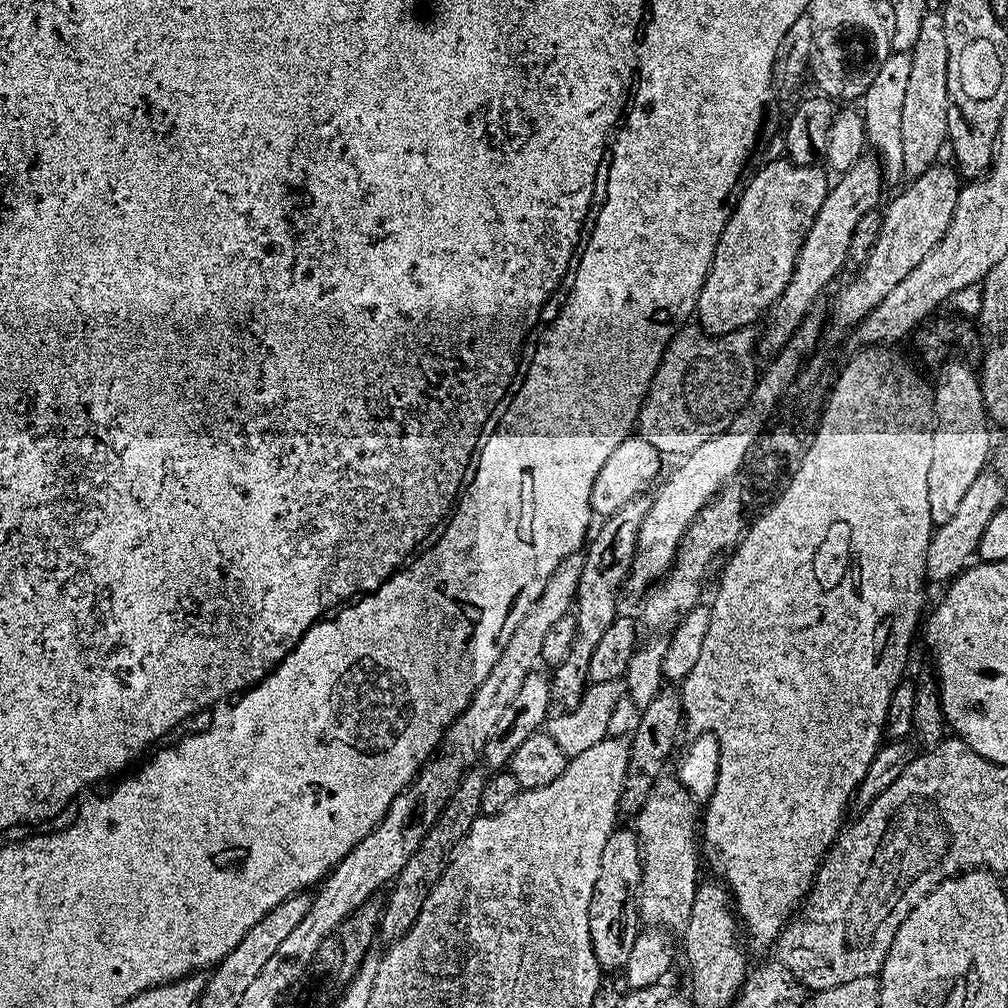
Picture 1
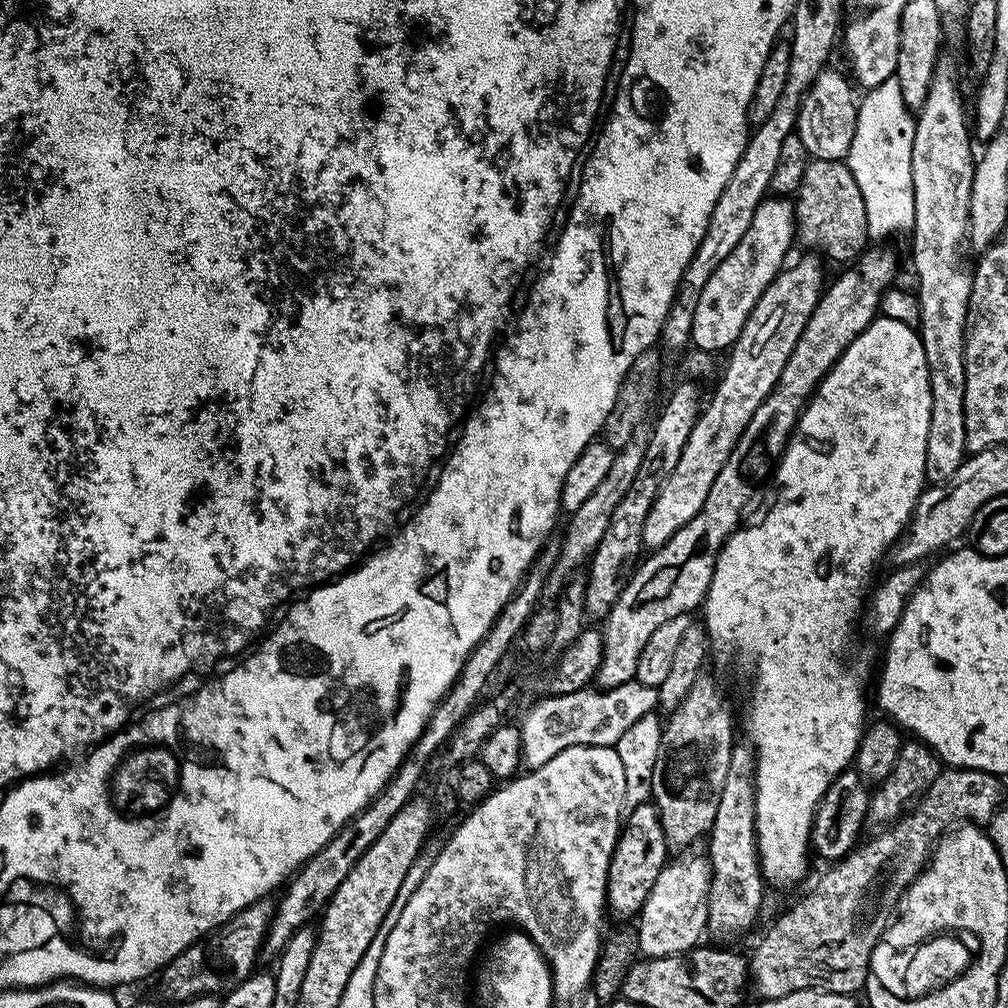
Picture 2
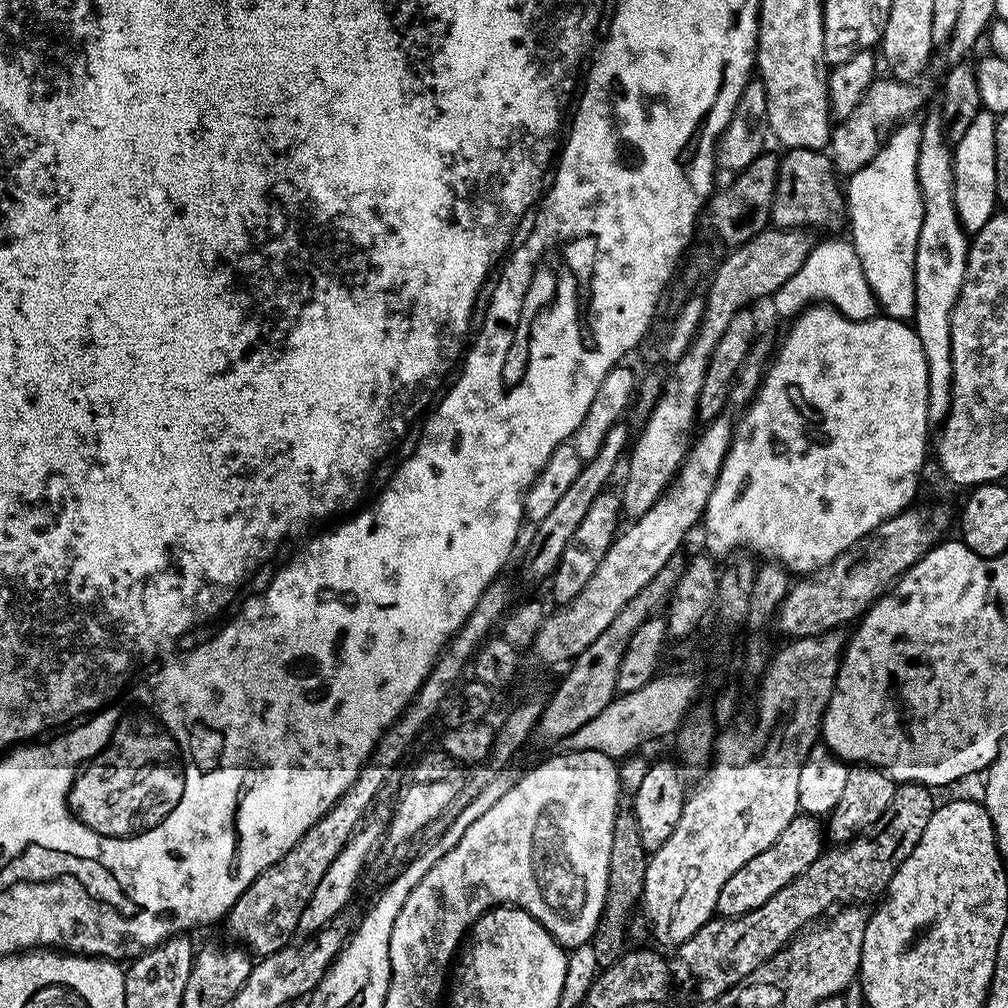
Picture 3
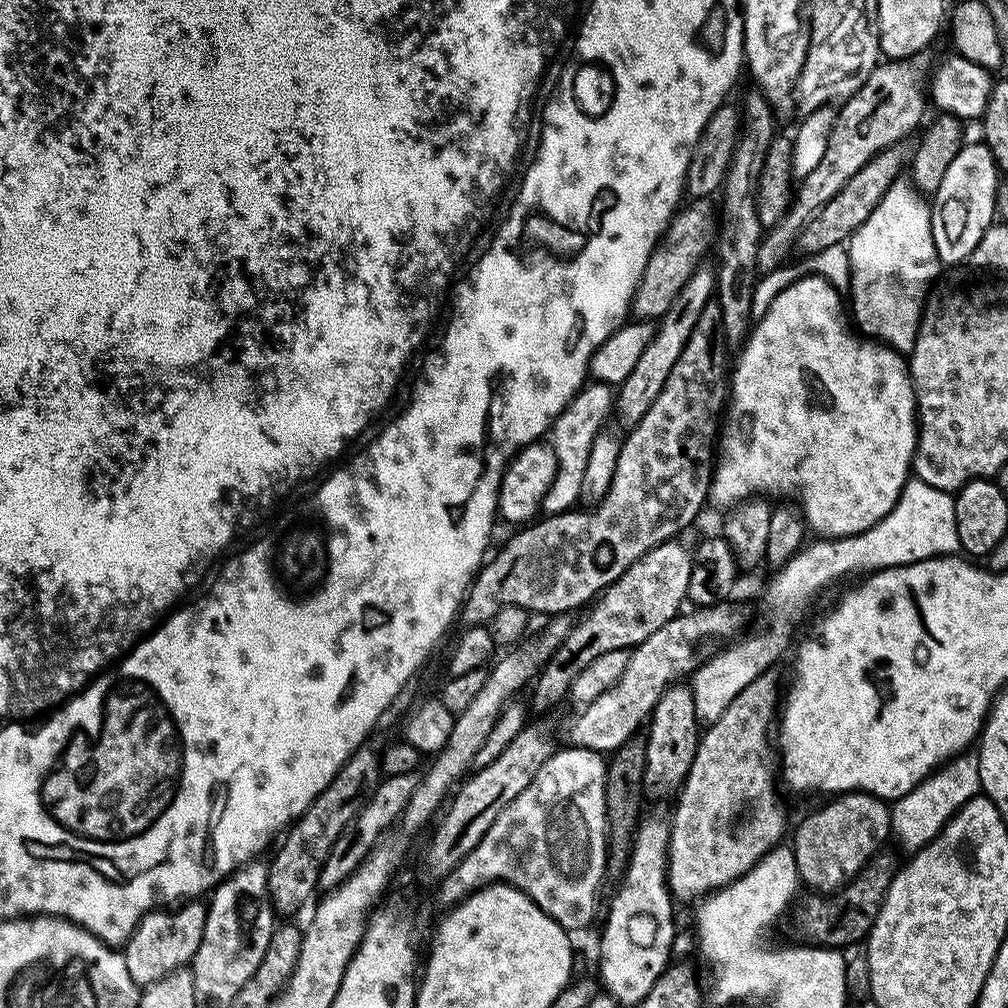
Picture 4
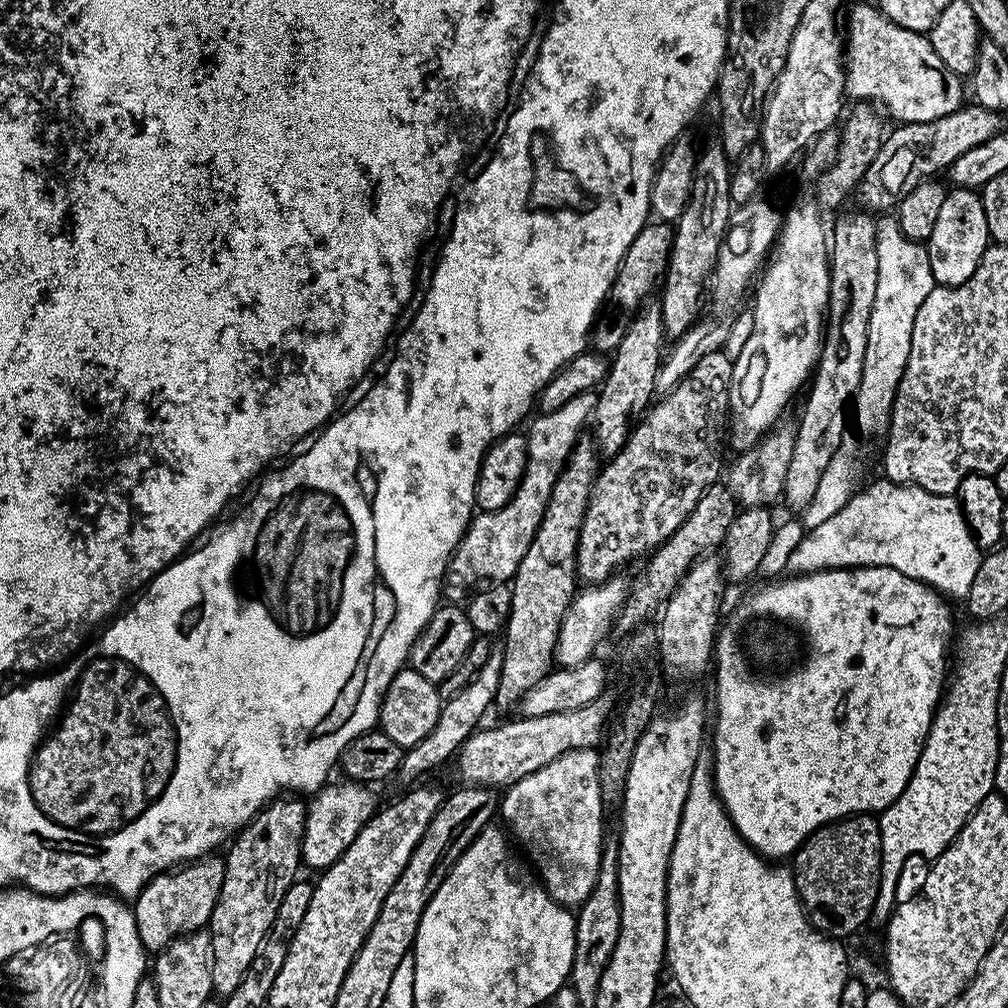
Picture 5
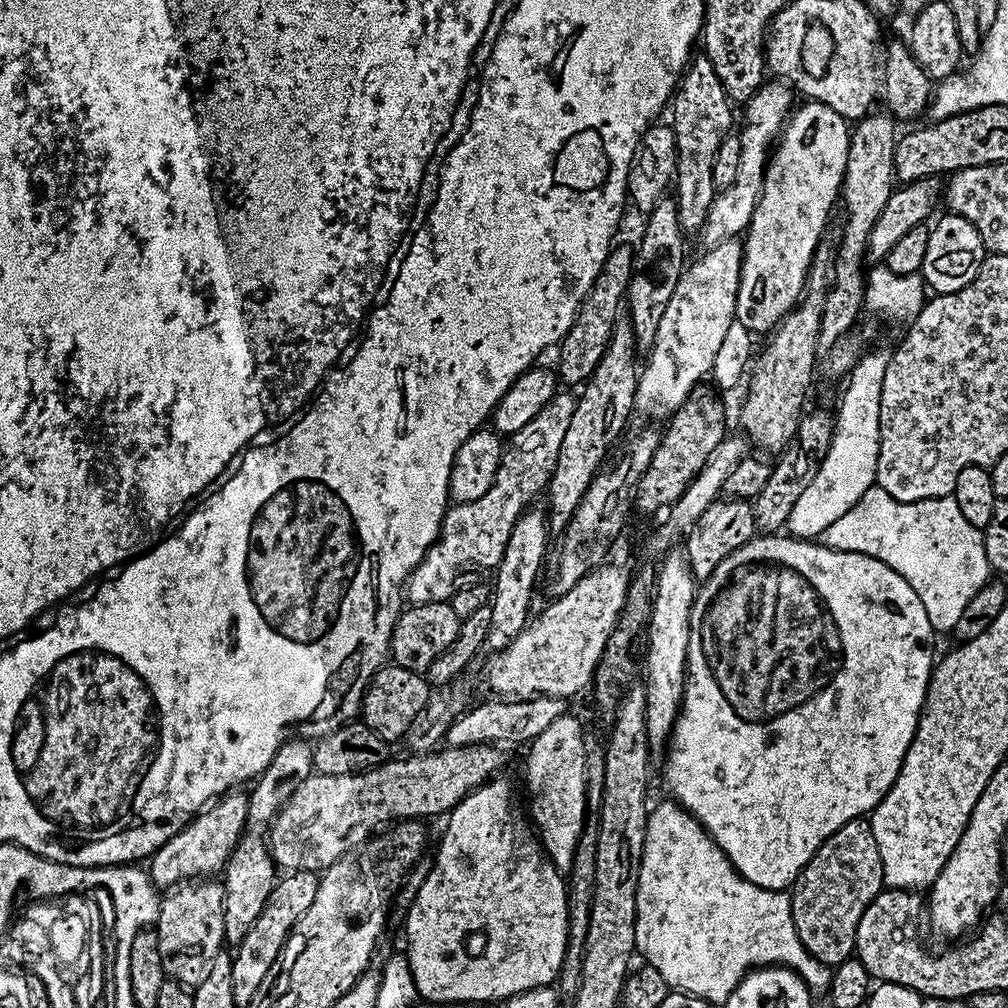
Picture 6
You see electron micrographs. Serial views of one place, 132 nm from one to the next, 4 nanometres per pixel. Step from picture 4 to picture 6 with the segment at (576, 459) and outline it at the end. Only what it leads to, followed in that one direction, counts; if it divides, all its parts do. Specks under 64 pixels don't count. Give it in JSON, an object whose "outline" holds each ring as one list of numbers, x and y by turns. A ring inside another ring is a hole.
{"outline":[[568,390,557,391,553,400,546,402,536,417,526,422,526,426,522,426,522,430,507,441,498,474,494,474,494,486,490,486,482,498,465,504,453,503,445,512,440,536,420,559,407,585,406,596,412,599,409,601,413,605,447,601,457,583,456,575,467,564,494,570,502,562,506,542,510,542,510,532,514,530,518,518,528,511,535,501,532,499,547,489,554,474,558,450,562,450,562,438,570,426,570,417,576,405,576,396,564,391]]}

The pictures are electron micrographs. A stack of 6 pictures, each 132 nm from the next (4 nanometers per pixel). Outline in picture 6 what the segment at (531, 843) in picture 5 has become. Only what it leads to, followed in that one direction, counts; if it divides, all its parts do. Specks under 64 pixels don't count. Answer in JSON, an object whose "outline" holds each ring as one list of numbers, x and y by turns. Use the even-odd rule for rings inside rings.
{"outline":[[565,714,554,718,538,738,534,738,527,745,528,757,524,760,524,780,528,783,528,800,532,803,530,808,530,820,535,831,540,837,544,851,548,853,548,859,561,874,572,871,574,854,580,841,580,835,584,832,584,826,589,819,588,799,586,798,586,758,588,757,588,744,584,740,584,728,580,720,571,714]]}

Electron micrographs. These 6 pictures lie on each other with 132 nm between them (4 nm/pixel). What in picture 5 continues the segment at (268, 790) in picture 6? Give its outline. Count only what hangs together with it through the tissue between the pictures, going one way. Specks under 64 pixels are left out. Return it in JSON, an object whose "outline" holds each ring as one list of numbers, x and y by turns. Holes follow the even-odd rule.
{"outline":[[277,798,267,804,245,828,241,828,227,849,224,865,224,881,222,894,214,906,214,914,210,921,212,938,212,991,217,997,227,998,238,990,238,982,246,974,250,962,260,953,264,940,272,928,274,918,278,914,278,902,282,902,282,894,297,879,299,868,302,868,300,844,304,841,304,823,308,817,305,801,300,798]]}

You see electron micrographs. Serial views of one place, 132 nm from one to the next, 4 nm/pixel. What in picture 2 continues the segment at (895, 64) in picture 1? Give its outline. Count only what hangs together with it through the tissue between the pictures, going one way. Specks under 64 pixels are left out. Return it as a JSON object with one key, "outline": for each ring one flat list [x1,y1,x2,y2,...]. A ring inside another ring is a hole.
{"outline":[[895,78,867,89,863,95,856,110,854,142,850,142,846,163,854,174,854,182,858,182,858,190,866,206,868,235,876,238,876,236,892,236,895,232,907,233,914,222,914,190,912,189,914,174,910,168,916,129,914,112,906,102,902,102,902,86,898,86]]}

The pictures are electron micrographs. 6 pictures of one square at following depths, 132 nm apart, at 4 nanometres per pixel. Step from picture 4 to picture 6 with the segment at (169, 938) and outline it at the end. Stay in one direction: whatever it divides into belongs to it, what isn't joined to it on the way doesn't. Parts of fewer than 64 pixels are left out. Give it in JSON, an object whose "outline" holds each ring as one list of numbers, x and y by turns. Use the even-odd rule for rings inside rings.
{"outline":[[225,794,207,808,197,812,181,832,174,834,174,838,167,840,158,851,152,853,146,871,157,889,171,889,201,874,212,878,223,873,228,866,228,860,232,857,232,852,236,849,237,842,244,835,244,823,248,820,247,795,236,795,240,794]]}

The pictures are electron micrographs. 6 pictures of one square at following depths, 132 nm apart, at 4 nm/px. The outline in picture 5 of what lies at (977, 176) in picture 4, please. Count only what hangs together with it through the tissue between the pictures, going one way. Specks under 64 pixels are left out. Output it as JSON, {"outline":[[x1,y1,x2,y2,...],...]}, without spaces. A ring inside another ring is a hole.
{"outline":[[953,187,942,202,938,222,934,222,934,234,926,241,933,281,945,288,953,288,966,282,966,278,974,274,989,243,986,212,981,193,971,188]]}

